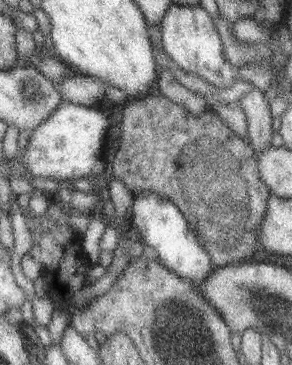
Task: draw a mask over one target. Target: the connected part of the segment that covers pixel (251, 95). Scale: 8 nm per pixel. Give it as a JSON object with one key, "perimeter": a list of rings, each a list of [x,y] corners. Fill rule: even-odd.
{"perimeter":[[[252,88],[238,98],[237,105],[244,111],[246,133],[248,133],[246,141],[253,152],[258,154],[260,150],[270,146],[270,136],[273,132],[269,104],[266,104],[264,92]]]}

